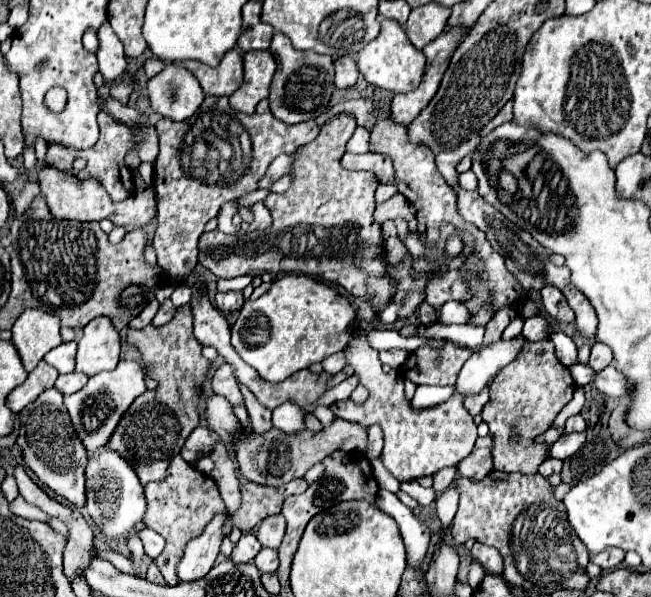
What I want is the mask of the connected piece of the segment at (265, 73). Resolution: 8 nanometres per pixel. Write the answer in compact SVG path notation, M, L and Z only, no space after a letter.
M248 51L244 55L244 83L232 93L230 105L240 113L252 115L258 101L268 97L274 71L276 59L270 51Z

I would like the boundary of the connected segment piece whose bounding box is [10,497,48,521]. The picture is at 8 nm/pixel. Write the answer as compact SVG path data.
M22 497L14 499L10 503L10 511L18 517L26 517L26 519L36 519L36 521L46 521L48 515L44 515L38 507L32 507L30 503L26 503Z

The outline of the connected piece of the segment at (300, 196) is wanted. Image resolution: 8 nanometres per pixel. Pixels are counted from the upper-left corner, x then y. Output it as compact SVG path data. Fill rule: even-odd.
M340 113L326 121L320 135L312 143L298 147L294 153L296 159L288 171L294 179L292 187L284 193L270 193L264 199L264 205L274 219L268 235L276 235L278 241L282 237L282 249L276 243L274 249L266 253L248 255L244 249L248 239L210 231L200 237L200 265L220 279L232 279L256 271L304 273L328 283L338 283L348 293L366 299L376 311L382 311L388 305L394 287L386 275L386 263L380 259L380 225L372 219L378 179L370 171L342 169L340 159L344 143L348 141L348 129L356 129L356 119L348 113ZM236 245L240 245L240 251L234 251Z

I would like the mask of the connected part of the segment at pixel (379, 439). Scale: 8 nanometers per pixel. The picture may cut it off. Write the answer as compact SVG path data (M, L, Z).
M373 425L368 429L368 445L366 458L373 460L381 455L383 448L383 432L380 426Z

